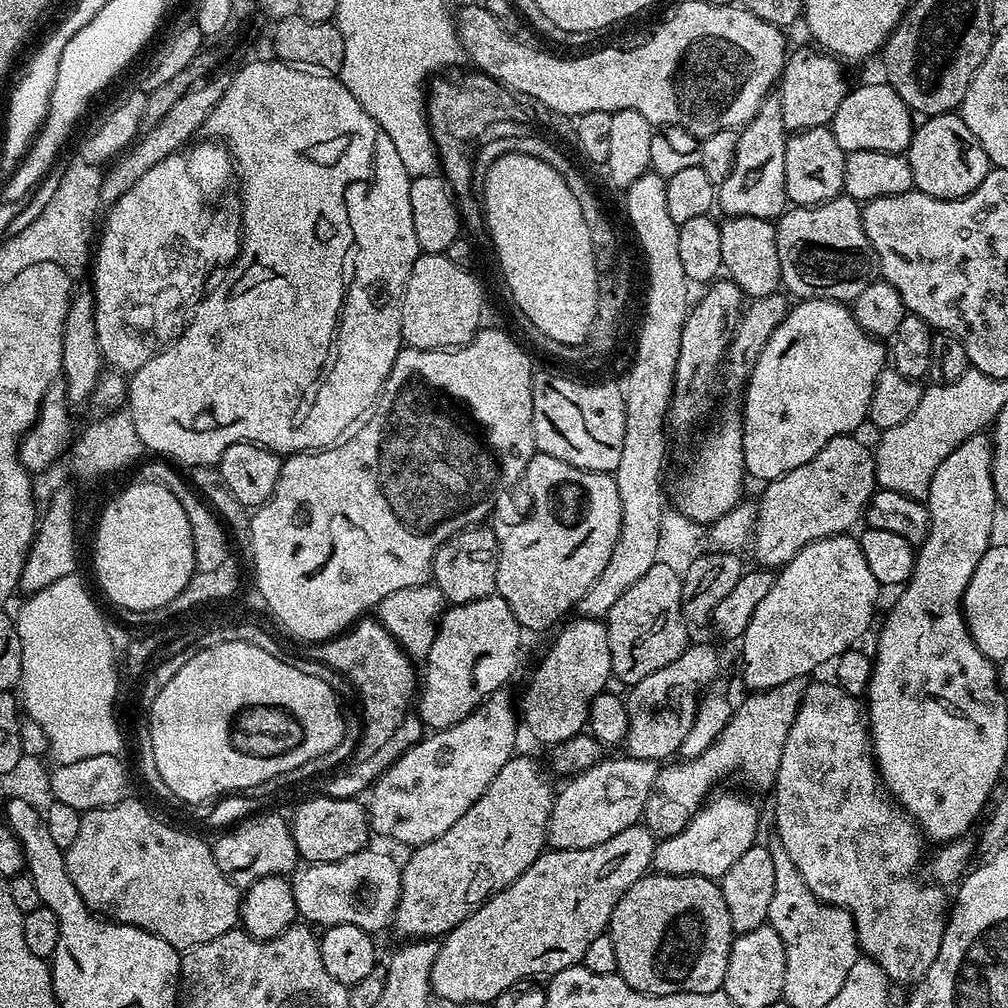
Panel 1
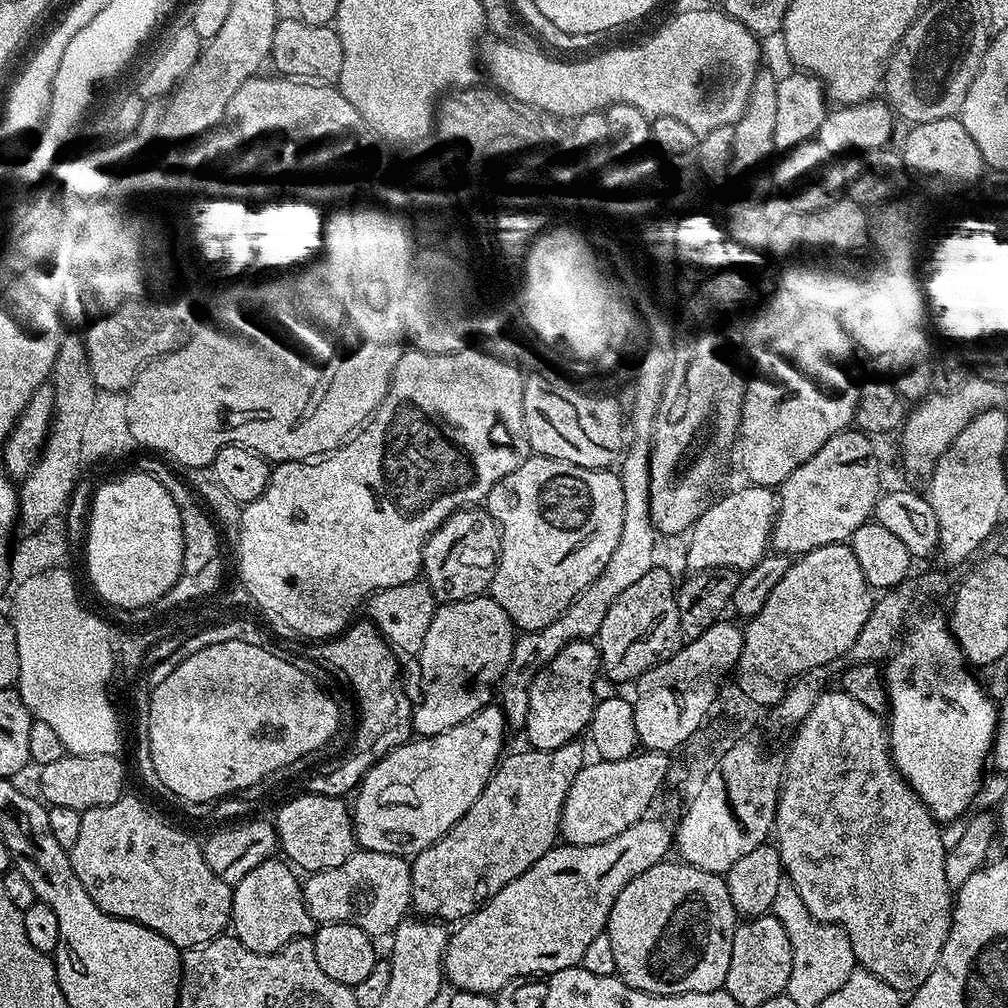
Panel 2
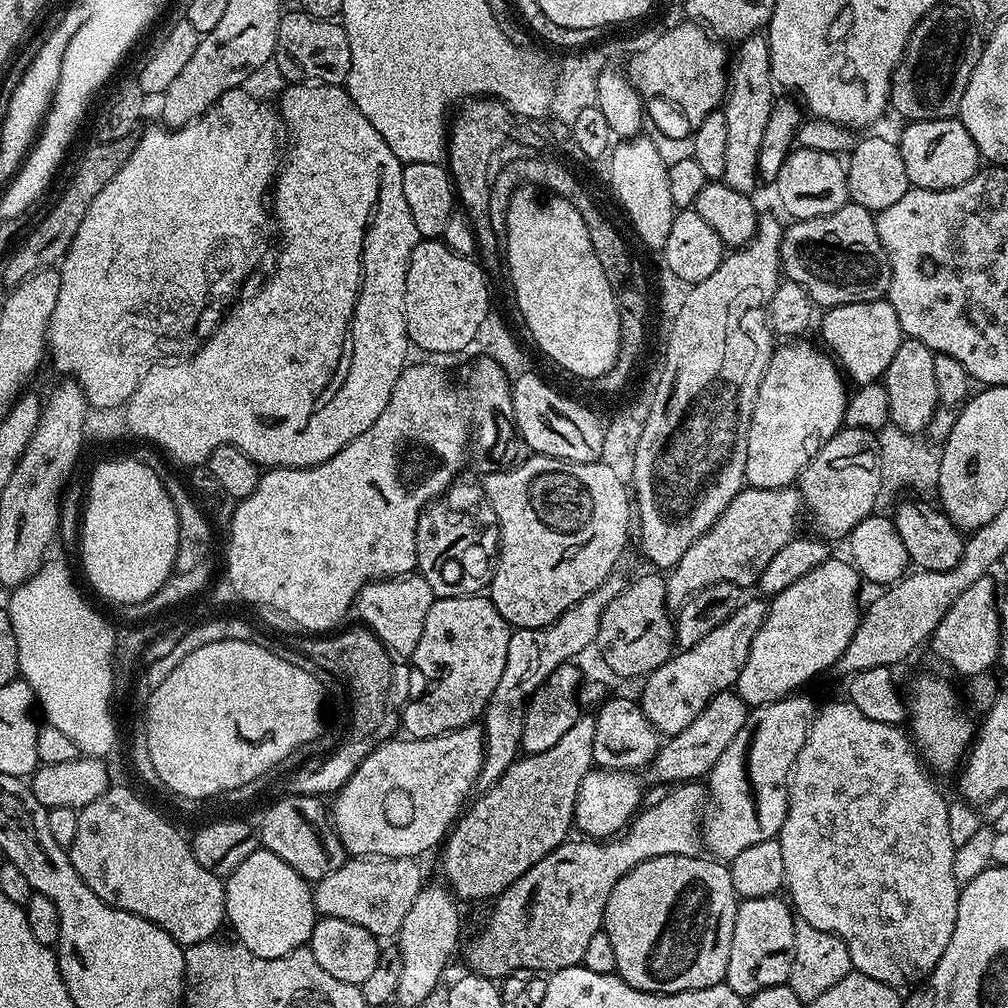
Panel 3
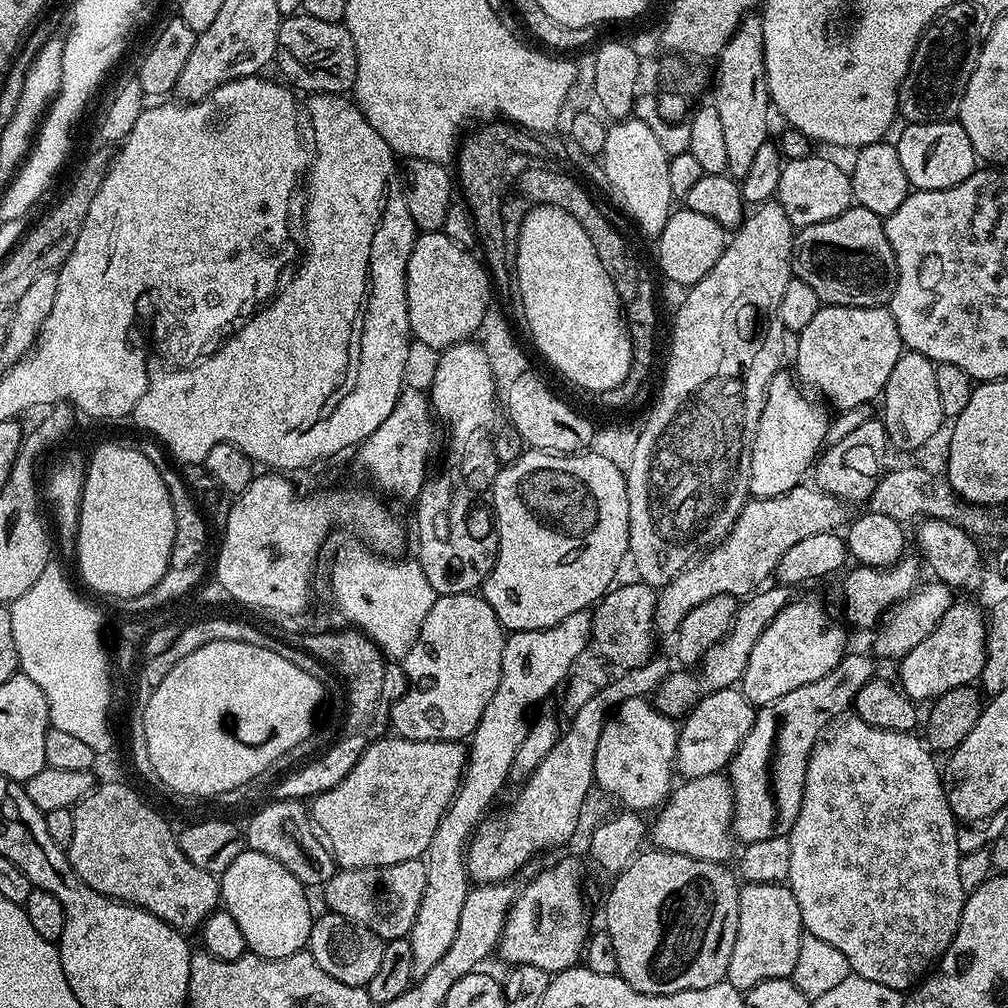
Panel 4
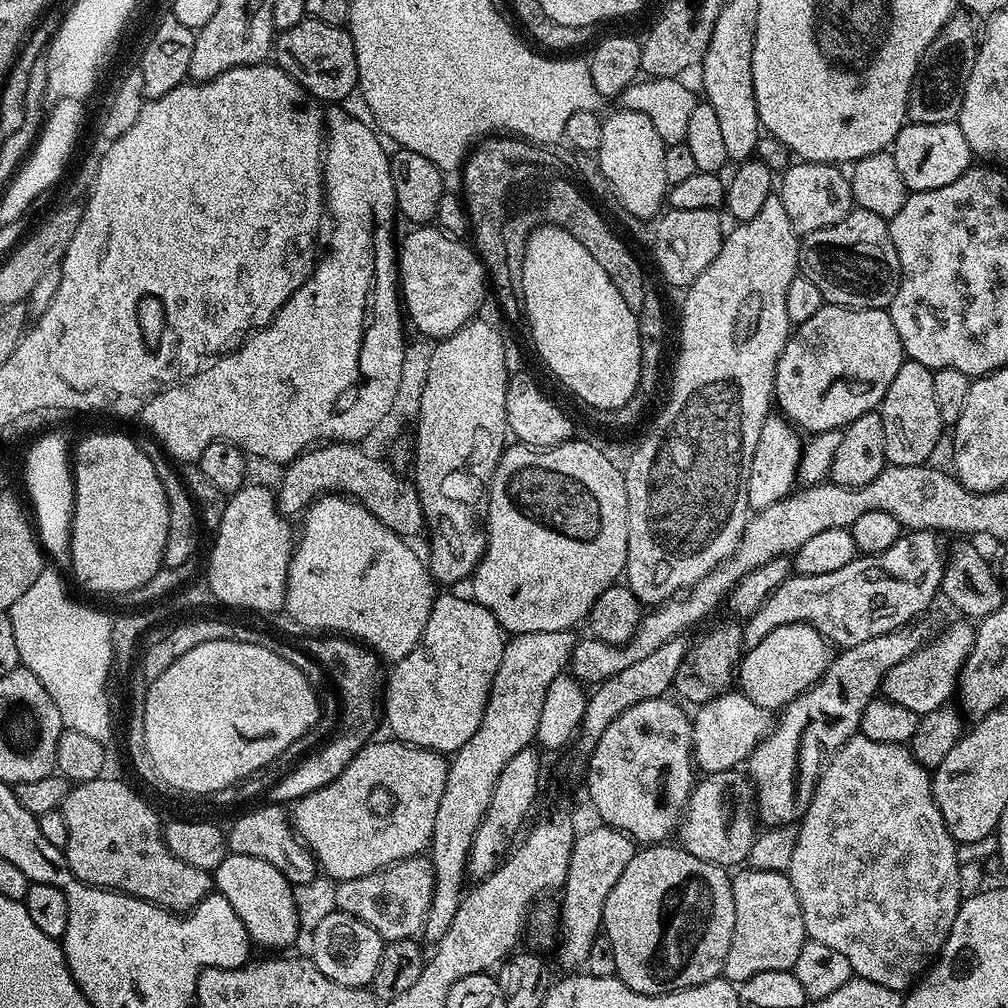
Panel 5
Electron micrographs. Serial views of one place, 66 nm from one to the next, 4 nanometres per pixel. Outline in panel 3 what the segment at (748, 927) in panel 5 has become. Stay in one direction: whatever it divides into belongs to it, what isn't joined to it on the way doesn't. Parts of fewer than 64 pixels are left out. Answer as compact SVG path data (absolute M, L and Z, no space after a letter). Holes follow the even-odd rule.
M779 895L762 898L741 899L736 905L734 918L734 938L730 938L730 962L726 962L724 983L734 994L751 998L770 986L788 984L791 978L791 967L795 958L795 930L798 923L793 909L787 899L780 900Z

